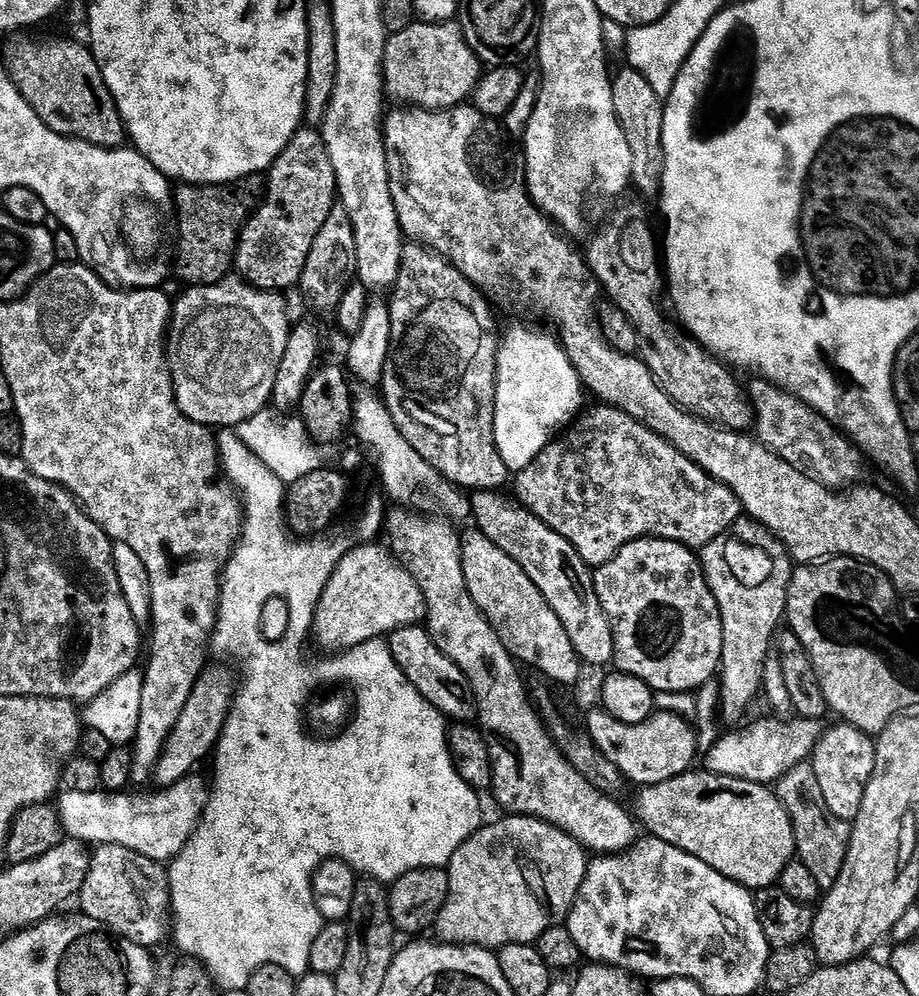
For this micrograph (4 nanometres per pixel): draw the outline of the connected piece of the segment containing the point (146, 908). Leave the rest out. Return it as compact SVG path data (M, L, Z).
M101 844L92 852L92 868L86 874L86 882L80 888L78 903L81 913L97 919L100 925L112 929L122 938L143 948L155 949L155 944L162 943L167 932L169 935L172 893L168 891L168 873L165 865L134 850L126 850L126 846Z

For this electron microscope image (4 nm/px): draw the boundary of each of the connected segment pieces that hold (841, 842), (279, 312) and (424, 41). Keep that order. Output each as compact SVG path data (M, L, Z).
M811 763L800 764L777 781L776 795L789 814L799 861L813 874L821 891L827 892L837 884L845 866L849 840L852 837L851 825L826 810L825 796Z
M225 278L218 284L185 287L180 300L178 296L175 301L170 330L178 334L180 368L184 368L196 384L204 384L212 396L220 396L220 404L224 404L224 408L232 408L232 404L236 404L236 412L240 412L240 416L246 412L252 417L256 415L254 408L259 412L265 411L273 399L275 380L293 325L288 314L288 300L280 292L265 292L243 279L232 279Z
M452 22L413 23L406 31L393 33L384 51L387 95L397 103L428 111L443 111L469 101L483 73L483 63L465 42L463 29Z

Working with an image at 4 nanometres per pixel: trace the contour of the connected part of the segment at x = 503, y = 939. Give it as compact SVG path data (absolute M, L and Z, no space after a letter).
M511 814L503 818L505 820L497 824L485 823L453 851L452 860L446 865L450 882L448 901L434 925L435 931L440 931L441 941L489 950L499 950L508 944L536 944L552 925L563 925L567 921L572 907L580 899L580 887L588 868L580 868L578 864L580 860L590 862L584 845L545 820Z

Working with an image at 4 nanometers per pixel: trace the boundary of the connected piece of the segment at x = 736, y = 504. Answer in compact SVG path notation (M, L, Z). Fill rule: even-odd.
M611 406L599 407L594 409L593 412L585 411L563 435L549 442L542 450L542 454L538 454L538 458L534 458L534 462L530 462L530 466L523 468L515 477L516 492L520 495L520 498L518 498L519 503L532 516L570 542L578 556L591 566L608 563L608 561L616 557L618 550L622 550L622 546L626 546L635 540L643 540L645 536L657 536L659 540L673 540L693 550L702 550L707 544L719 538L719 536L731 532L733 526L741 519L742 509L738 497L722 481L713 480L689 456L683 456L669 440L665 440L664 437L658 435L648 425L641 424L636 417L628 415L627 412L620 411L619 408Z

